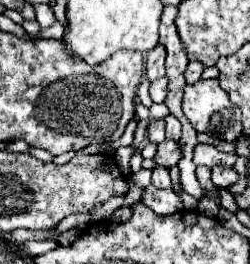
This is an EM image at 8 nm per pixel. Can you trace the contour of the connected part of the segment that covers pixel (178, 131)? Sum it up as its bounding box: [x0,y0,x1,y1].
[166,115,182,141]

